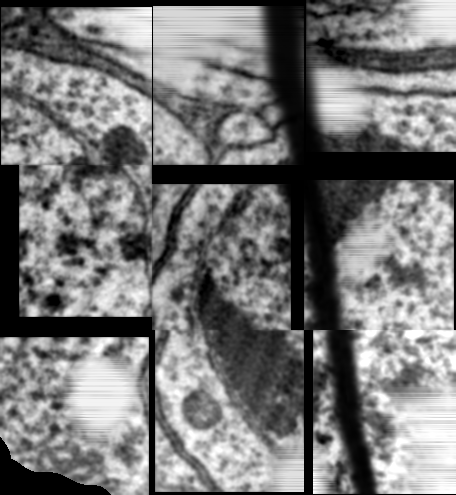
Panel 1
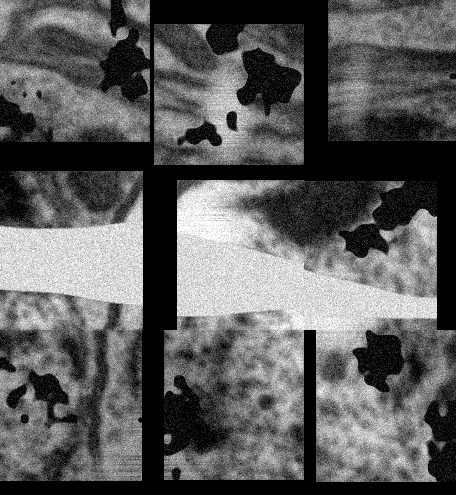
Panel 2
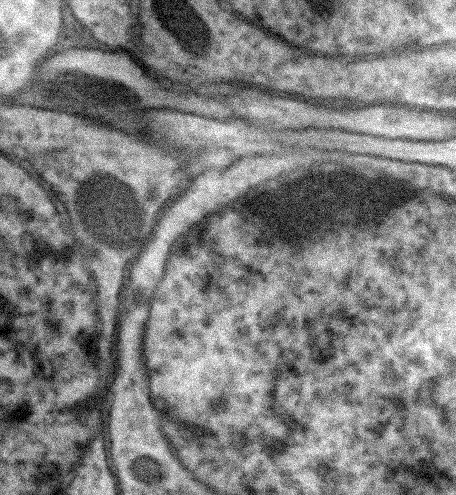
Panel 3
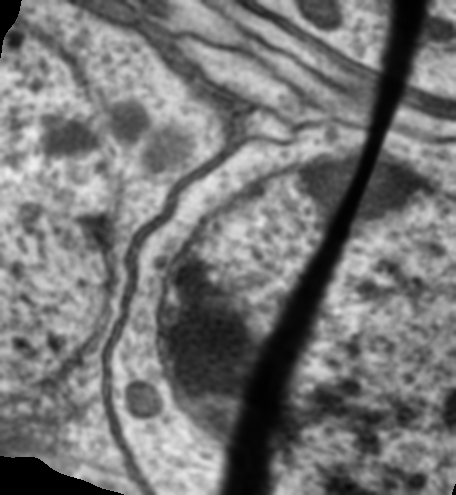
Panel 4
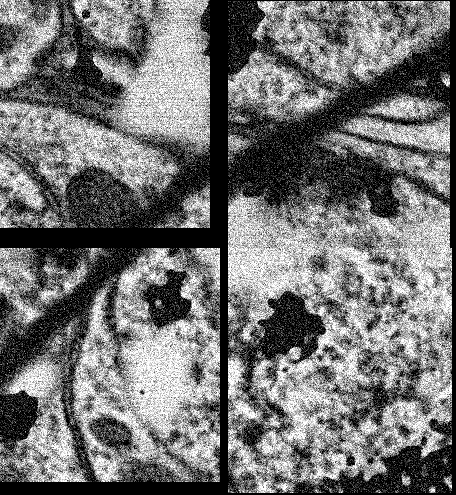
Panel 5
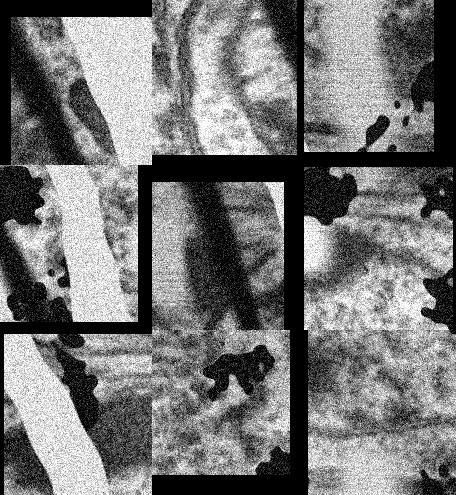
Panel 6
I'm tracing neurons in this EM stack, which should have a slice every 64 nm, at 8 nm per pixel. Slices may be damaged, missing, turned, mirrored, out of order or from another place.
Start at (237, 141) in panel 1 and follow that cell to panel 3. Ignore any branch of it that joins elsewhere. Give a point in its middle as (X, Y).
(210, 157)

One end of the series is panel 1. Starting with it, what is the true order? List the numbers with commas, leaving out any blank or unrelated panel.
1, 4, 2, 6, 3, 5

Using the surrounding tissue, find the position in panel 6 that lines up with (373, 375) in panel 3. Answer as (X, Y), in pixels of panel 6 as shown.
(162, 410)

